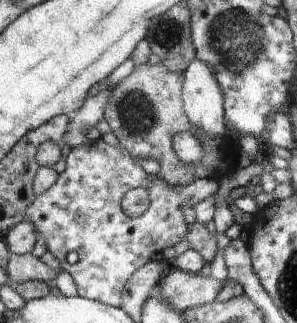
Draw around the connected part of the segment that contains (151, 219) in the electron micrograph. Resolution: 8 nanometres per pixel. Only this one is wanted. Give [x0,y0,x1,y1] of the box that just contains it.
[24,138,219,307]

